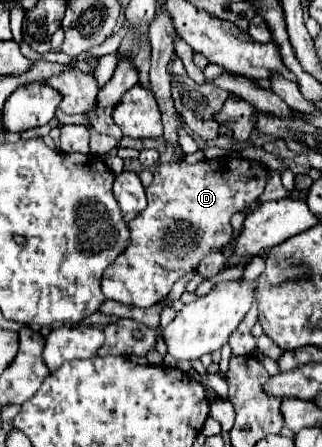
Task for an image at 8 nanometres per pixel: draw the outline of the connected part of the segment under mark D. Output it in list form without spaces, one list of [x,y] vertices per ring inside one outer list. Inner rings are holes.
[[[220,157],[220,159],[204,159],[196,165],[186,161],[170,161],[154,167],[154,179],[146,189],[148,207],[128,223],[132,241],[122,255],[104,271],[102,277],[102,293],[106,299],[120,301],[124,305],[134,307],[150,307],[168,297],[172,285],[190,271],[196,271],[198,263],[214,253],[222,251],[232,241],[232,225],[230,217],[236,211],[242,211],[256,201],[268,179],[268,169],[258,161],[248,161],[242,157]],[[170,227],[170,247],[166,247],[166,229]]]

